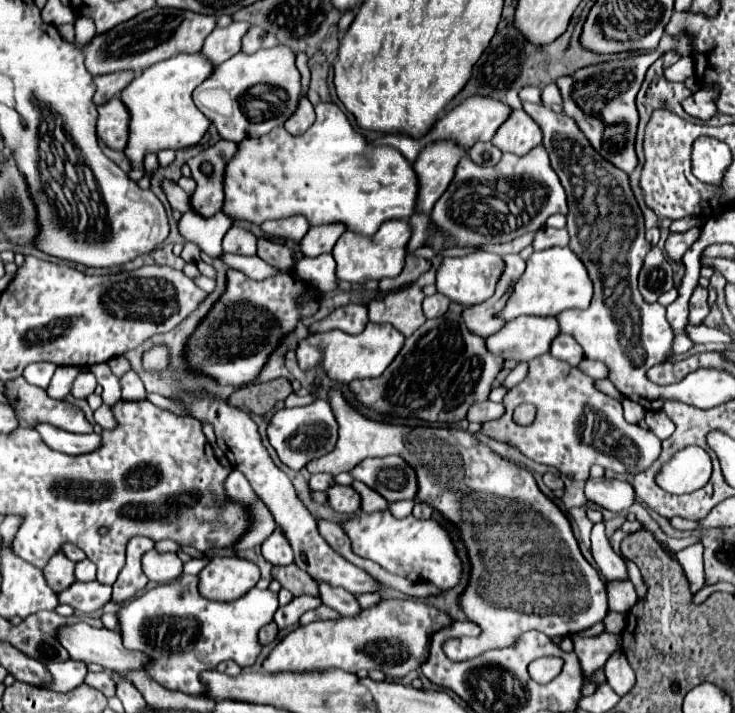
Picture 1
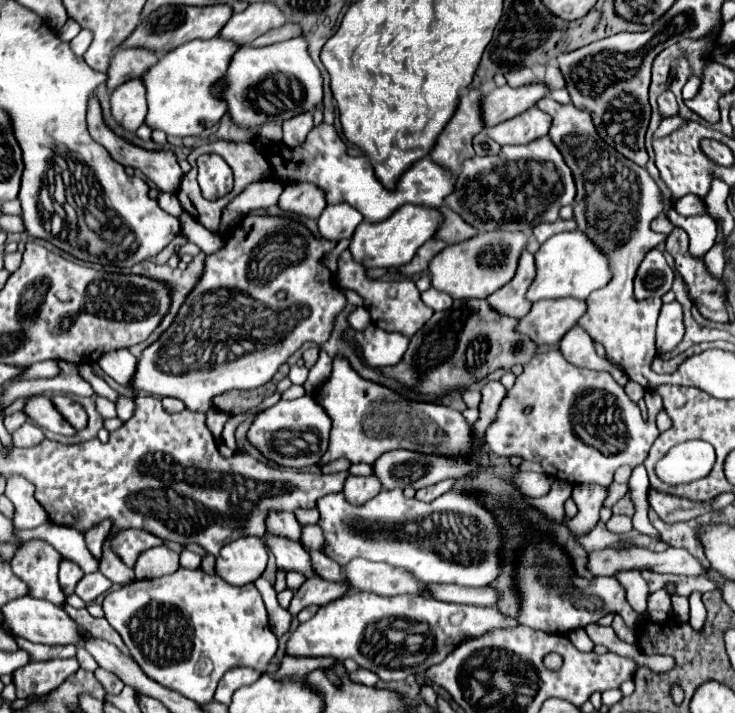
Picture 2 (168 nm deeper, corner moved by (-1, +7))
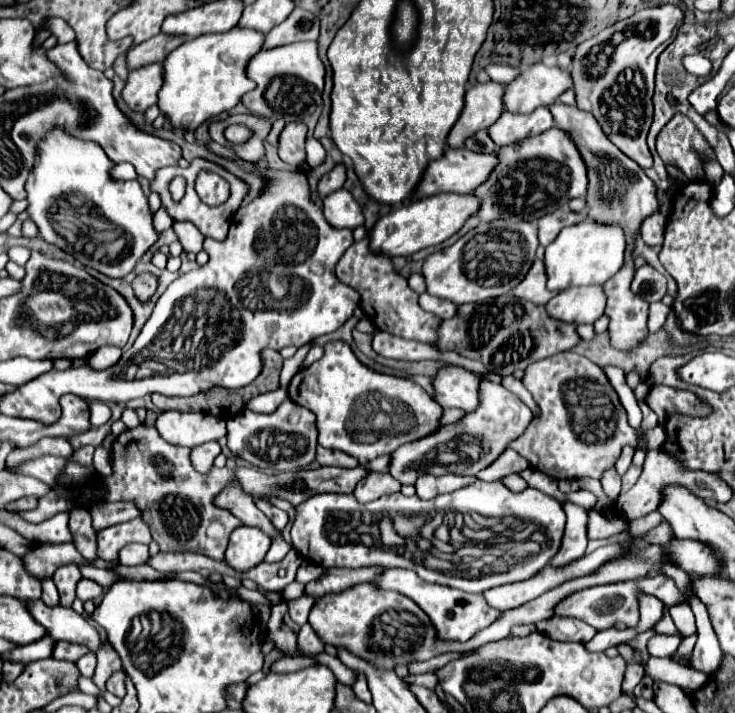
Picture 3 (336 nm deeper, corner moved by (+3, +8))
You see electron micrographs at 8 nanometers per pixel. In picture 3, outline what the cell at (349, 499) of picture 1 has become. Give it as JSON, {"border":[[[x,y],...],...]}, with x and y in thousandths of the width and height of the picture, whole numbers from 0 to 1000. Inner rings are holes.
{"border":[[[503,663],[501,669],[495,669],[484,686],[482,686],[482,697],[490,705],[501,705],[501,703],[512,703],[522,694],[533,694],[544,689],[544,677],[539,672],[533,672],[531,663]]]}

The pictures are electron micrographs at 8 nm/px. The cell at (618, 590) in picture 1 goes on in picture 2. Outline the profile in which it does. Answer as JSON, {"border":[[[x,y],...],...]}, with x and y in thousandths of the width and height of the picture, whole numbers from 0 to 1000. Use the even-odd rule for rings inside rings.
{"border":[[[837,861],[833,881],[838,886],[839,892],[850,900],[856,903],[865,903],[867,902],[867,889],[864,891],[864,884],[856,881],[848,871],[844,863]]]}

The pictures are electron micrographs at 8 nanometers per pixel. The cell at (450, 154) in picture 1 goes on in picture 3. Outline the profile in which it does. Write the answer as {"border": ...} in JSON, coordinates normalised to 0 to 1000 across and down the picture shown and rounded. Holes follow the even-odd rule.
{"border":[[[664,114],[648,116],[634,128],[634,144],[626,167],[610,189],[612,206],[629,206],[629,201],[648,187],[648,181],[661,181],[675,173],[686,156],[686,119]]]}

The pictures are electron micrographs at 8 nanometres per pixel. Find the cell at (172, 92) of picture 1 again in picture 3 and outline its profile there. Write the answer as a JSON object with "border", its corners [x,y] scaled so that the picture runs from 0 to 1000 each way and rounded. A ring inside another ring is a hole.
{"border":[[[318,38],[307,46],[272,49],[248,60],[223,86],[223,119],[215,133],[218,156],[237,178],[250,178],[253,195],[259,198],[272,173],[313,156],[327,144],[332,130],[348,122],[348,116],[335,108],[335,91],[356,66],[359,49],[332,38]]]}

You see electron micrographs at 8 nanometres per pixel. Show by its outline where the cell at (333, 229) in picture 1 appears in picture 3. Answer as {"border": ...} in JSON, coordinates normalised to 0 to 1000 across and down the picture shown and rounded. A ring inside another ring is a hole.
{"border":[[[471,265],[454,268],[441,279],[441,304],[452,318],[460,321],[484,321],[487,316],[495,313],[495,302],[490,288],[482,282],[479,271]]]}

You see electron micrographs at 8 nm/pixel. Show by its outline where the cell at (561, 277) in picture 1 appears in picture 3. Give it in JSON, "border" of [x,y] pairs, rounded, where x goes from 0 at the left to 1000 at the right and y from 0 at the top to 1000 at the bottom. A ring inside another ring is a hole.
{"border":[[[805,307],[776,316],[743,346],[740,369],[746,380],[746,405],[765,408],[778,400],[822,400],[849,372],[849,355],[852,330],[844,316],[819,316]]]}

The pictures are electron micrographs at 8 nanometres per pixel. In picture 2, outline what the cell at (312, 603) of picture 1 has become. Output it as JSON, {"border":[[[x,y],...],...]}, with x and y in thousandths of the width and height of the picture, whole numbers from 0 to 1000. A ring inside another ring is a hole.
{"border":[[[422,811],[400,830],[400,839],[397,839],[395,850],[392,850],[392,858],[397,864],[403,864],[416,850],[424,850],[424,847],[441,850],[441,847],[468,836],[471,830],[473,830],[471,819],[446,816],[446,813],[438,813],[438,811]]]}

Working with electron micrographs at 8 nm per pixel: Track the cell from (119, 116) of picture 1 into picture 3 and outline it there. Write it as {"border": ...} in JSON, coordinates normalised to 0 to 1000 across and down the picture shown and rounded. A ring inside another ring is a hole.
{"border":[[[204,88],[201,94],[180,97],[171,114],[171,122],[166,128],[169,142],[182,156],[199,156],[204,147],[215,144],[215,128],[220,108],[220,88]]]}

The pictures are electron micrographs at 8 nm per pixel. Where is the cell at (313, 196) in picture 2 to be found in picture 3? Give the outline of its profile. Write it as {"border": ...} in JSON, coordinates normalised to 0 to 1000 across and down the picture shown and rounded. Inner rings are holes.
{"border":[[[463,229],[463,231],[457,231],[452,240],[446,240],[446,243],[433,254],[433,257],[435,257],[435,259],[433,259],[433,268],[435,268],[438,276],[444,276],[444,273],[465,265],[468,254],[471,254],[471,234]]]}

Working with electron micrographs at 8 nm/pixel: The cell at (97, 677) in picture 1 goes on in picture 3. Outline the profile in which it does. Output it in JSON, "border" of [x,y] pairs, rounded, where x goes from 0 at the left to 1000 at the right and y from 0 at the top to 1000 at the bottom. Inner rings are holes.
{"border":[[[161,941],[161,944],[155,944],[150,952],[147,952],[147,958],[144,958],[144,966],[150,969],[150,972],[155,972],[158,978],[169,978],[171,975],[171,961],[169,961],[169,955],[171,955],[171,944],[169,941]]]}

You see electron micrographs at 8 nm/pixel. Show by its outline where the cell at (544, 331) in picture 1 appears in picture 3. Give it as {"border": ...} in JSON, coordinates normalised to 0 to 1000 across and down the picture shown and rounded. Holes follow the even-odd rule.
{"border":[[[773,403],[746,422],[743,436],[770,453],[808,453],[819,445],[824,414],[819,403]]]}

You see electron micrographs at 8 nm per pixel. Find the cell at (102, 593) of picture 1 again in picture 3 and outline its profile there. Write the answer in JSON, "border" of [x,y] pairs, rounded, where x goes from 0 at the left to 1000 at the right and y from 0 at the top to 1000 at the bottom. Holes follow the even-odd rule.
{"border":[[[112,812],[109,818],[106,818],[106,840],[112,840],[112,843],[117,843],[117,840],[131,840],[131,837],[136,837],[139,835],[139,820],[133,820],[131,815],[122,815],[122,812]]]}

